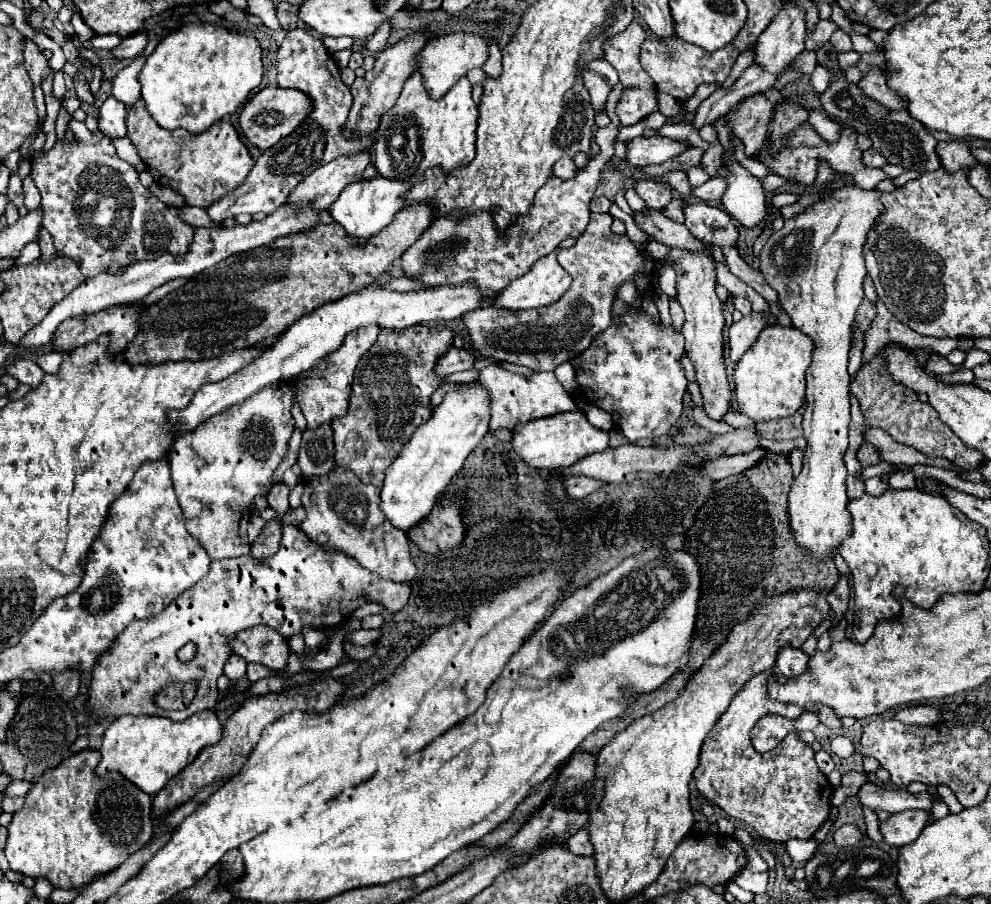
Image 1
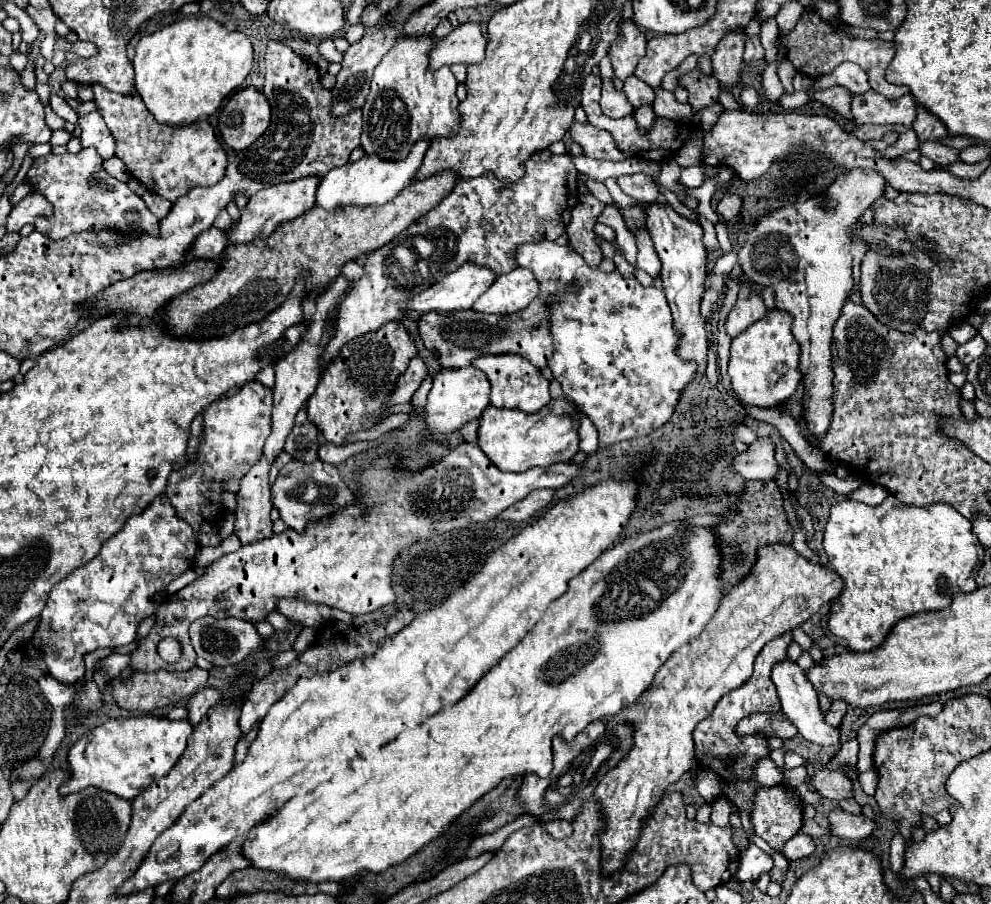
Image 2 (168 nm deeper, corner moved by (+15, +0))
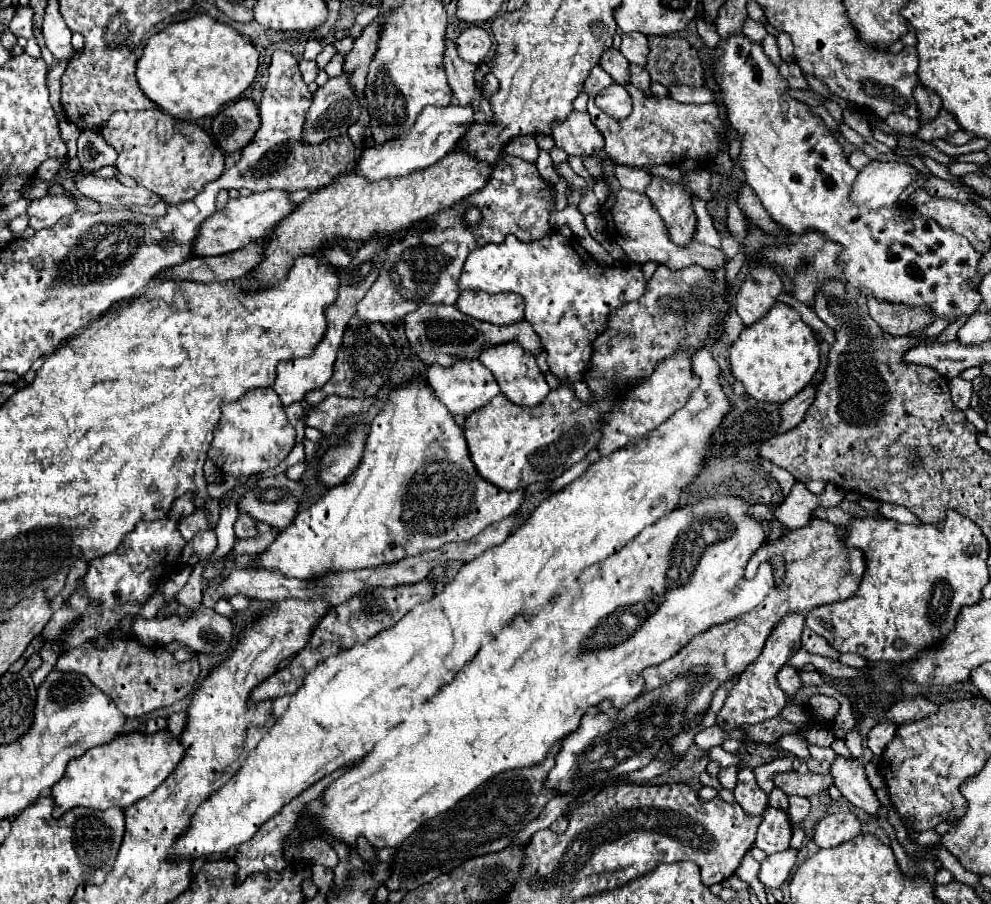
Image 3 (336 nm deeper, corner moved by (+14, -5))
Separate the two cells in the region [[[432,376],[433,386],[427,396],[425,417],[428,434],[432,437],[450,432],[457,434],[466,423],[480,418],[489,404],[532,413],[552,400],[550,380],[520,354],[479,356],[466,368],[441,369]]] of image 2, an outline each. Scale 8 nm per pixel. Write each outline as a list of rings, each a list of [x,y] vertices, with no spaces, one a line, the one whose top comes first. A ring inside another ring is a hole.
[[[501,353],[479,356],[472,365],[485,373],[491,382],[490,404],[496,408],[508,408],[523,412],[537,412],[546,406],[551,399],[550,380],[541,373],[540,368],[533,366],[520,354]]]
[[[470,365],[466,368],[441,369],[433,374],[431,391],[427,396],[425,423],[429,436],[456,433],[466,423],[480,418],[490,404],[491,382],[482,370]]]

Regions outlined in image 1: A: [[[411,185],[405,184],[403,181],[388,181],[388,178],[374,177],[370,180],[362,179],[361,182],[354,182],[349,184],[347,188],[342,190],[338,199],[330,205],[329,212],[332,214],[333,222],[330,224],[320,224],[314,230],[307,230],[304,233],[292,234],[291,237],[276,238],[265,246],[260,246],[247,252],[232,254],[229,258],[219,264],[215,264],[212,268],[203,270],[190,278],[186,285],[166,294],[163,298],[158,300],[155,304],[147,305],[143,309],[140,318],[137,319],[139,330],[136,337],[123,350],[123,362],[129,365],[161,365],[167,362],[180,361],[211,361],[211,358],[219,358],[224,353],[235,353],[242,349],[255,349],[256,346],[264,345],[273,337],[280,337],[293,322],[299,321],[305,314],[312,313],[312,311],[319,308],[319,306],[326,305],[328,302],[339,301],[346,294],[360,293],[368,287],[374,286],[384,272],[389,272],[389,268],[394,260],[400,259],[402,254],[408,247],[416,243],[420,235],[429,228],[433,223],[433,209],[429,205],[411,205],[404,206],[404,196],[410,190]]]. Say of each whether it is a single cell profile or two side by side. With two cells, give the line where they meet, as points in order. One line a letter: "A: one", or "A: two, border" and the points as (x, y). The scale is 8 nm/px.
A: two, border (403, 205), (386, 227), (366, 240), (353, 239), (334, 221)

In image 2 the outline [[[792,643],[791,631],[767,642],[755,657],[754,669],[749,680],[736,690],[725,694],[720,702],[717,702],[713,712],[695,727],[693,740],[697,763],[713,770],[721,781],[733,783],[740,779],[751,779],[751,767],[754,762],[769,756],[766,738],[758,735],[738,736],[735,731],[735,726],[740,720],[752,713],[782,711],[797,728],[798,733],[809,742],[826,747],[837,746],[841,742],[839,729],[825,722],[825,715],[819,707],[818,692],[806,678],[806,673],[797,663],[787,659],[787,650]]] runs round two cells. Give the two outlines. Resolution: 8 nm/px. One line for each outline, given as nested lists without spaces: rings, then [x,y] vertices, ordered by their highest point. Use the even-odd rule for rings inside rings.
[[[791,631],[767,642],[759,655],[755,657],[754,669],[749,680],[737,687],[736,690],[725,694],[720,702],[717,702],[713,712],[695,727],[693,740],[696,746],[697,763],[713,770],[721,781],[733,783],[740,779],[751,779],[751,767],[754,762],[769,756],[770,751],[766,738],[758,737],[758,735],[738,736],[735,726],[742,718],[744,719],[752,713],[781,711],[781,703],[771,673],[778,662],[787,659],[787,650],[792,643],[793,634]]]
[[[788,659],[778,662],[773,668],[771,678],[777,689],[781,711],[786,714],[786,717],[794,724],[803,738],[826,747],[837,746],[841,742],[839,729],[825,722],[825,715],[821,713],[819,707],[818,692],[797,663]]]

